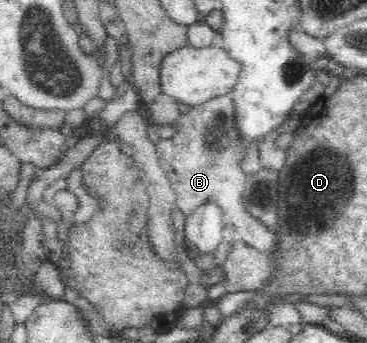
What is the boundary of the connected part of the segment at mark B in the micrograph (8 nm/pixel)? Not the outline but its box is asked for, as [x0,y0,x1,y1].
[155,92,275,253]

